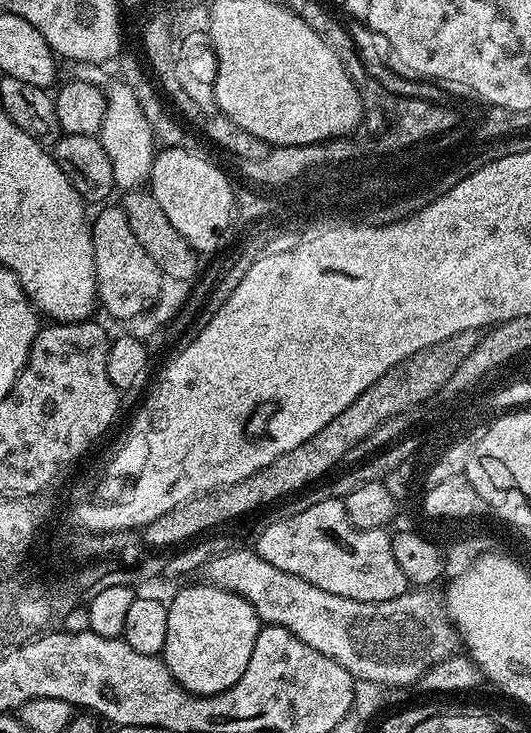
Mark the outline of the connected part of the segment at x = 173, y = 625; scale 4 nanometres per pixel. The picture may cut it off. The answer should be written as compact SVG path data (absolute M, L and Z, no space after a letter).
M211 582L203 583L182 589L170 600L162 659L183 688L199 696L213 696L246 674L262 621L246 598Z

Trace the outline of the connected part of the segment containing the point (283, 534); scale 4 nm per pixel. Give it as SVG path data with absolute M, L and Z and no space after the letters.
M343 499L318 502L294 517L265 525L256 544L254 543L256 553L266 558L270 566L278 566L278 570L294 574L310 582L310 586L318 586L318 590L326 590L326 594L338 594L342 598L354 598L358 602L390 602L390 598L398 598L403 592L409 591L406 574L402 574L398 561L394 558L392 536L383 528L362 530L354 527L348 520Z

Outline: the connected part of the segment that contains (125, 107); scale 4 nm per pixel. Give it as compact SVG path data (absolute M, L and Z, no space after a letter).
M117 82L109 86L108 96L106 92L104 100L104 121L98 135L106 154L110 154L110 166L114 166L117 189L136 190L149 183L158 141L152 135L152 128L127 84Z

